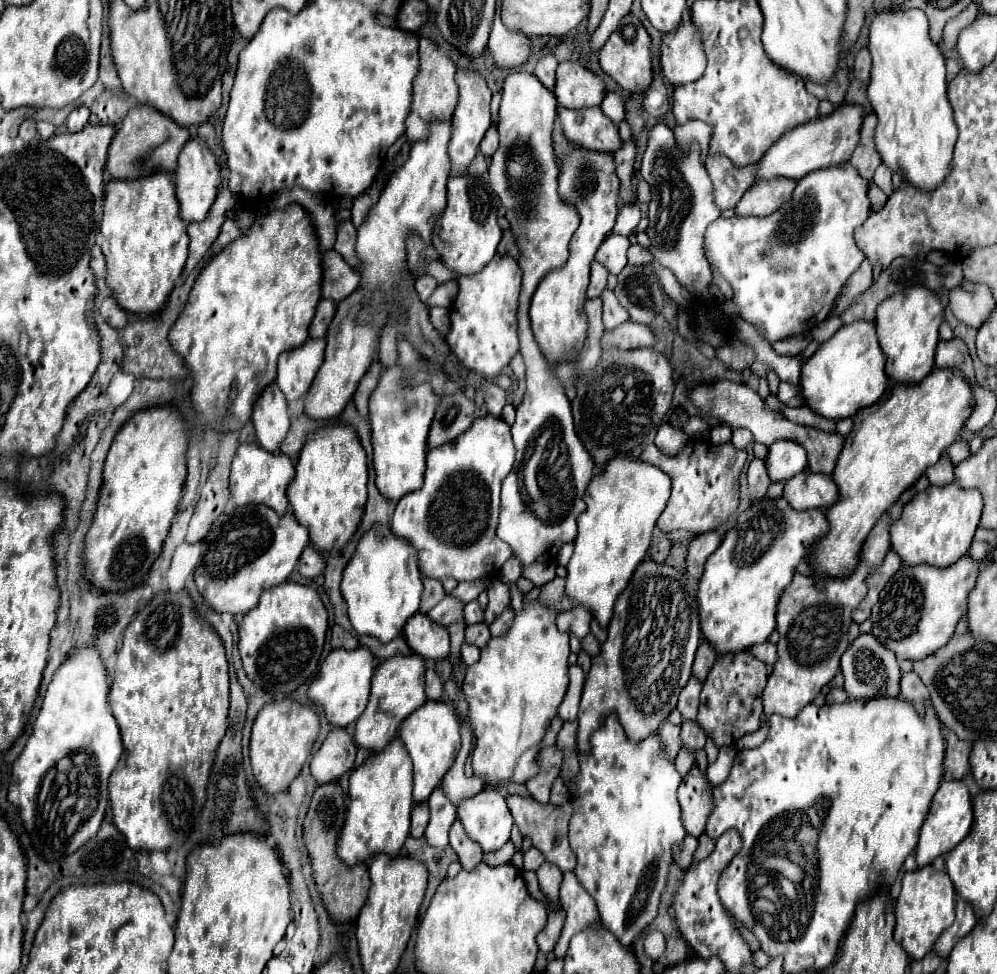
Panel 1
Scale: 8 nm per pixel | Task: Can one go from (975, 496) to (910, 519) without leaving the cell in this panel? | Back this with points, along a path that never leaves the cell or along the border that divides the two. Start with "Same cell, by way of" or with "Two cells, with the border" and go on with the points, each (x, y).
Same cell, by way of (934, 504)

